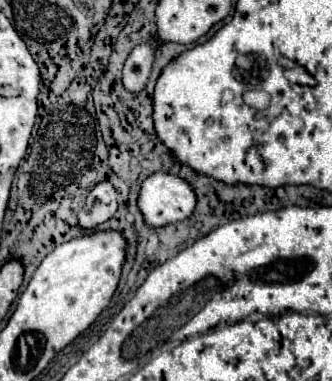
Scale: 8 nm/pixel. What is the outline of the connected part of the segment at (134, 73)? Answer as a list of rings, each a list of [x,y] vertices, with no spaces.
[[[138,44],[126,58],[122,70],[122,84],[132,94],[139,94],[146,88],[155,58],[153,44]]]

